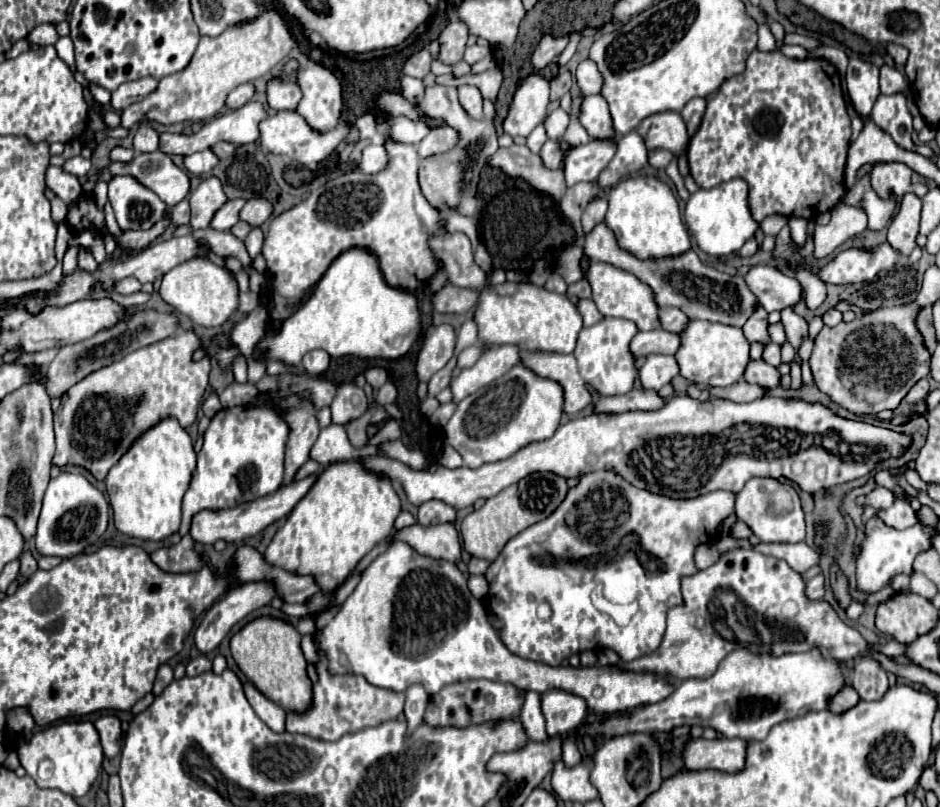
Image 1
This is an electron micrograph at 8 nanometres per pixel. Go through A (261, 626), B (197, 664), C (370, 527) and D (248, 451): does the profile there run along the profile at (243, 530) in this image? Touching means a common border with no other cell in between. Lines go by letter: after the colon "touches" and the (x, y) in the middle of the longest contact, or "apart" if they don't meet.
A: apart
B: apart
C: touches (303, 496)
D: touches (230, 508)

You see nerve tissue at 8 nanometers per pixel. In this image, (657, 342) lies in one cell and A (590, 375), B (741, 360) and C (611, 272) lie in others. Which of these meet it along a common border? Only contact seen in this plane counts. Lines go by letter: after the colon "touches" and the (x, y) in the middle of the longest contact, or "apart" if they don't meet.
A: touches (630, 347)
B: touches (679, 346)
C: touches (650, 330)

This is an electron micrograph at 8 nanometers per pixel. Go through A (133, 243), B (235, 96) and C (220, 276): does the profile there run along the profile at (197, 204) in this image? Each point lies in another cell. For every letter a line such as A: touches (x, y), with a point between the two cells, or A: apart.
A: apart
B: apart
C: apart

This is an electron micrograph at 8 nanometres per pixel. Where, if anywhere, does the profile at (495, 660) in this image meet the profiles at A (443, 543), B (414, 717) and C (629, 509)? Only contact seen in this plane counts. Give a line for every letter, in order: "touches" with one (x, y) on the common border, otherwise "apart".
A: touches (422, 553)
B: touches (420, 684)
C: touches (517, 654)

